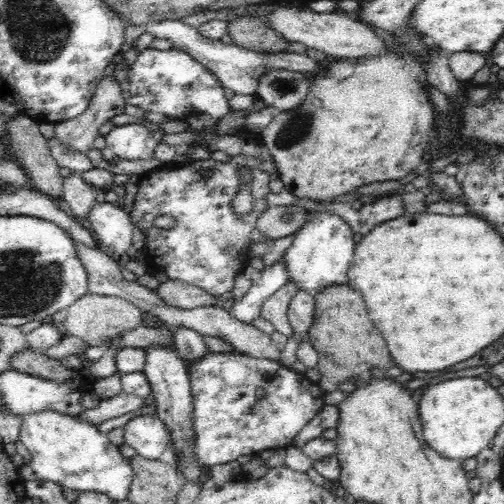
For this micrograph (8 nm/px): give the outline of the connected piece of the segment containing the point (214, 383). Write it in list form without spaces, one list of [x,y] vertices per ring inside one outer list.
[[[204,351],[197,359],[194,359],[187,364],[187,371],[189,384],[191,386],[191,428],[193,430],[193,445],[191,446],[191,450],[193,450],[193,458],[195,458],[195,462],[199,464],[199,468],[208,470],[210,470],[211,466],[236,460],[239,456],[257,455],[267,448],[275,450],[291,446],[294,443],[294,438],[296,438],[298,432],[300,432],[300,430],[302,430],[302,428],[304,428],[304,426],[306,426],[306,424],[308,424],[308,422],[322,410],[322,407],[325,405],[324,397],[328,393],[320,387],[318,382],[311,381],[306,377],[305,372],[299,373],[292,368],[286,368],[275,360],[254,358],[238,352],[218,352],[218,354],[214,354],[213,352]]]

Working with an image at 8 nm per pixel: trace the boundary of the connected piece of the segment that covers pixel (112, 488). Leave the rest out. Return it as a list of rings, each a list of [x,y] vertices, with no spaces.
[[[54,410],[28,411],[20,414],[19,420],[21,423],[17,439],[23,442],[32,455],[30,462],[19,469],[20,476],[26,481],[50,481],[64,489],[99,492],[109,496],[113,502],[128,499],[128,490],[133,479],[133,466],[129,459],[120,453],[120,448],[113,445],[106,434],[98,431],[98,425]]]

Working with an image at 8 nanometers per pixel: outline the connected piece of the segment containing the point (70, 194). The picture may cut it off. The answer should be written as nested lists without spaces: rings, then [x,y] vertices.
[[[72,172],[68,178],[65,178],[62,200],[64,204],[70,206],[72,214],[86,225],[96,196],[97,190],[82,179],[81,173]]]

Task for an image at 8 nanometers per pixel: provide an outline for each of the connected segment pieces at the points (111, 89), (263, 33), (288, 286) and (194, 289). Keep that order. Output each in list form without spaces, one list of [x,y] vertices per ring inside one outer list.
[[[113,76],[102,78],[98,84],[94,95],[91,98],[91,104],[84,110],[84,114],[79,117],[72,118],[71,121],[62,122],[56,125],[55,137],[72,152],[81,152],[87,154],[94,148],[94,140],[98,136],[98,129],[111,120],[114,116],[124,113],[126,106],[125,98],[123,97],[123,88]]]
[[[248,17],[235,18],[227,24],[229,34],[237,46],[262,54],[287,53],[290,42],[277,36],[272,28]]]
[[[286,282],[278,292],[268,296],[261,308],[261,317],[274,325],[276,332],[290,338],[292,327],[288,320],[290,298],[298,292],[295,282]]]
[[[168,280],[160,283],[156,290],[158,296],[164,299],[166,304],[184,310],[205,306],[216,307],[216,296],[206,292],[203,288],[186,284],[181,280]]]

